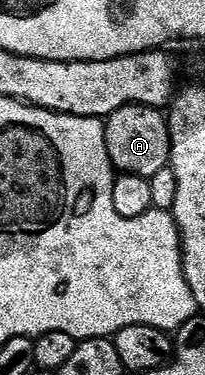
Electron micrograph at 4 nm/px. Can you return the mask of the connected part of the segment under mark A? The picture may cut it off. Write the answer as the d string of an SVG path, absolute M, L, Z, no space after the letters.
M132 103L130 107L108 115L104 125L109 160L118 172L150 180L164 167L170 166L169 120L158 108L140 107L138 103Z

